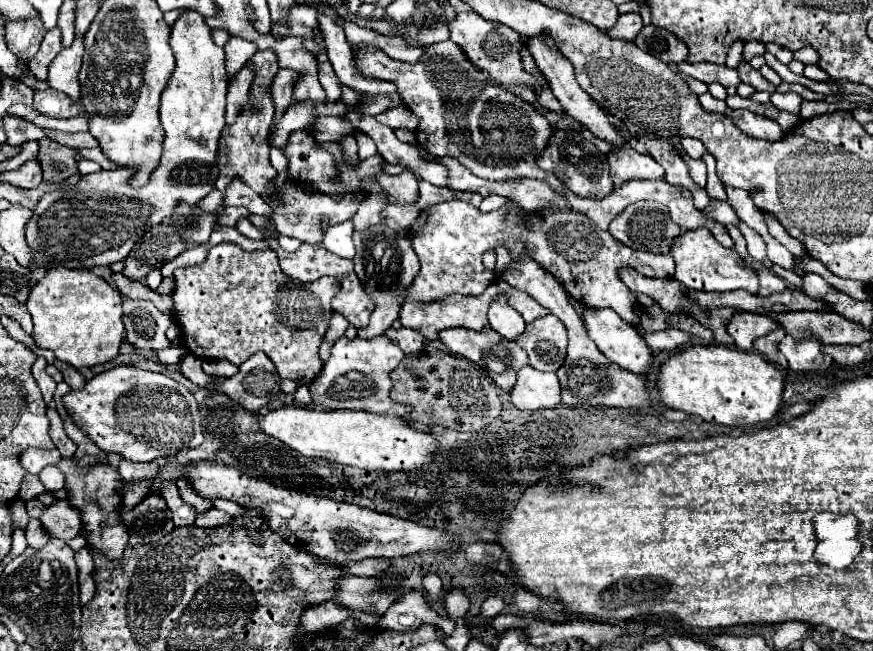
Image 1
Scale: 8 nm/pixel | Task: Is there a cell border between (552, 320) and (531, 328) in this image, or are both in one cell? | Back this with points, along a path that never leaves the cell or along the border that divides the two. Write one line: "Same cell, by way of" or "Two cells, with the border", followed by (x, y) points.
Same cell, by way of (544, 333)

